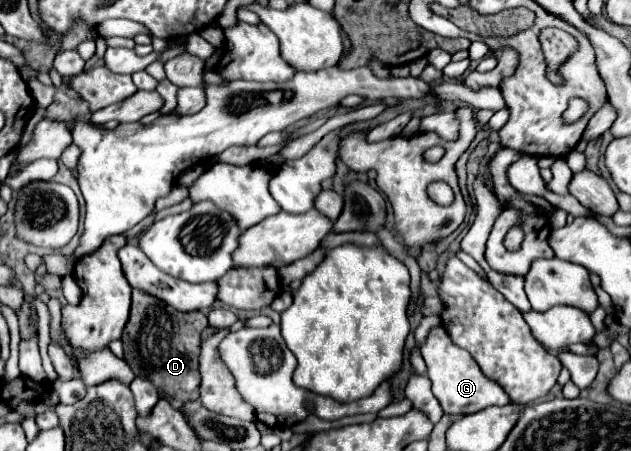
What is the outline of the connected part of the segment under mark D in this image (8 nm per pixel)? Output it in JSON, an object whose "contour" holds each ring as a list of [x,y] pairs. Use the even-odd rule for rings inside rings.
{"contour":[[[132,290],[130,320],[122,332],[124,360],[136,376],[150,380],[166,400],[196,400],[198,398],[198,354],[202,334],[202,312],[176,312],[168,304],[144,296],[140,290]],[[182,320],[182,336],[180,336]]]}

